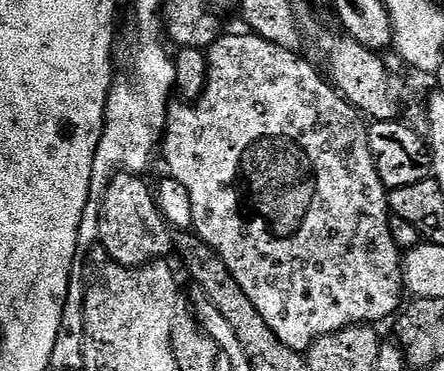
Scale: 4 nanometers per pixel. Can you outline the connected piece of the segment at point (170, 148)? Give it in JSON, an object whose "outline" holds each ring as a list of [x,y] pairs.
{"outline":[[[253,32],[230,33],[218,36],[208,47],[210,61],[206,65],[206,88],[193,103],[174,105],[166,117],[166,138],[160,141],[160,157],[166,160],[169,176],[188,195],[192,207],[192,229],[202,242],[218,256],[240,287],[244,295],[260,311],[267,327],[289,349],[301,350],[301,345],[314,338],[355,323],[366,323],[382,309],[382,296],[390,285],[386,274],[386,257],[382,254],[382,241],[378,238],[378,221],[369,213],[370,197],[366,185],[354,174],[350,166],[350,125],[346,122],[348,106],[337,89],[320,76],[319,70],[299,54],[281,49]]]}

